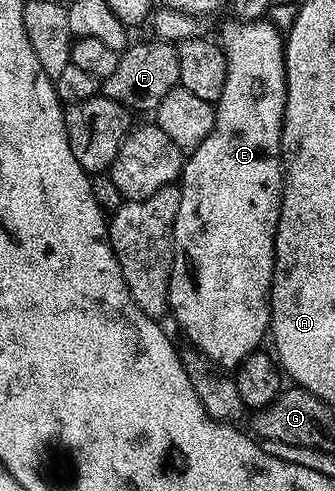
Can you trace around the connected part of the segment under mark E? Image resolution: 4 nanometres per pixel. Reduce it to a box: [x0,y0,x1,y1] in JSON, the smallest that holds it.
[167,22,287,370]

